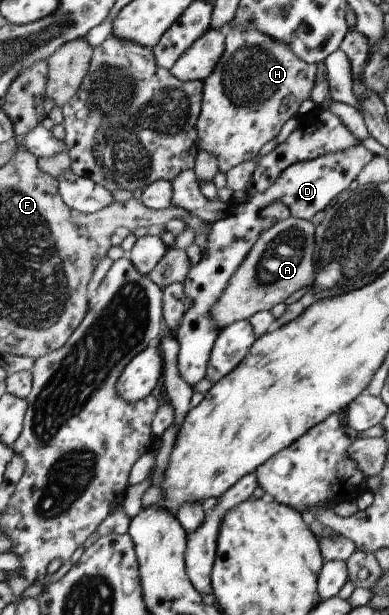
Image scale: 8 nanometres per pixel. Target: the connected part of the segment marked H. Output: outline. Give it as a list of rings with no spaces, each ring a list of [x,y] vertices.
[[[237,26],[227,29],[226,36],[225,56],[216,71],[204,80],[202,112],[198,120],[200,150],[217,156],[220,172],[225,174],[239,164],[255,161],[267,141],[275,140],[284,124],[297,116],[301,104],[311,98],[311,92],[317,86],[317,64],[301,60],[288,44],[273,40],[260,28]]]

